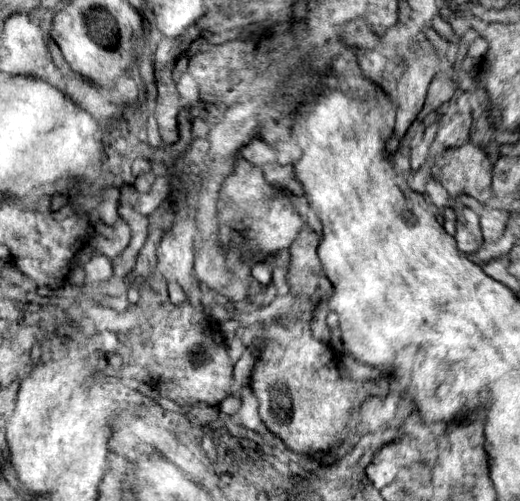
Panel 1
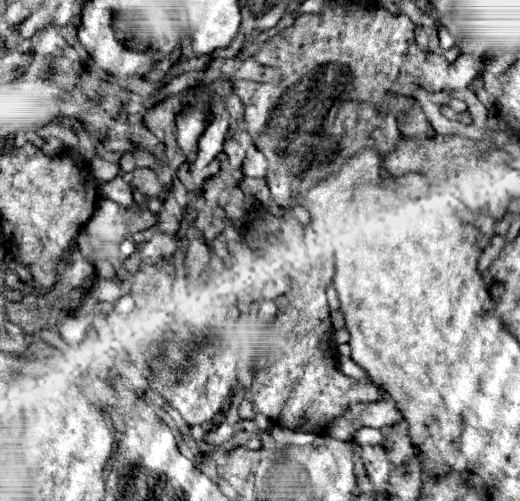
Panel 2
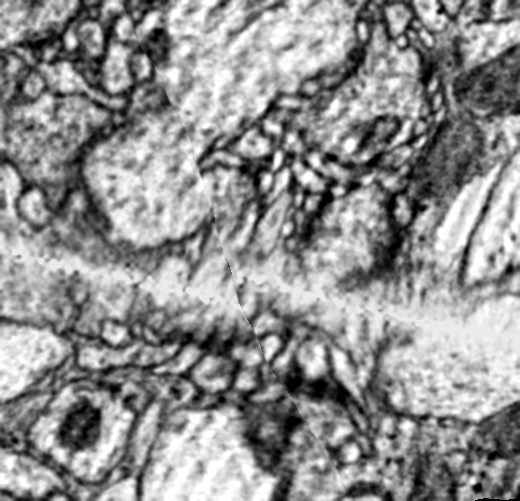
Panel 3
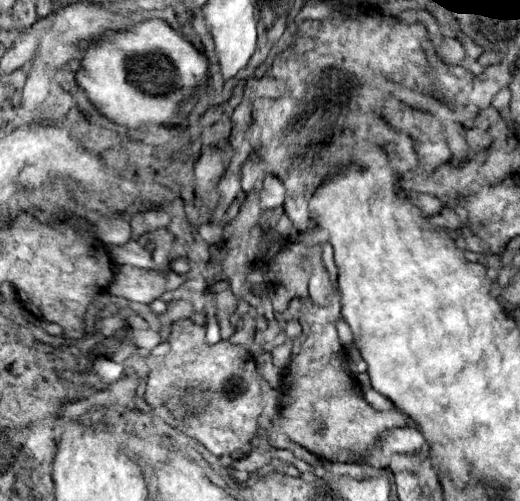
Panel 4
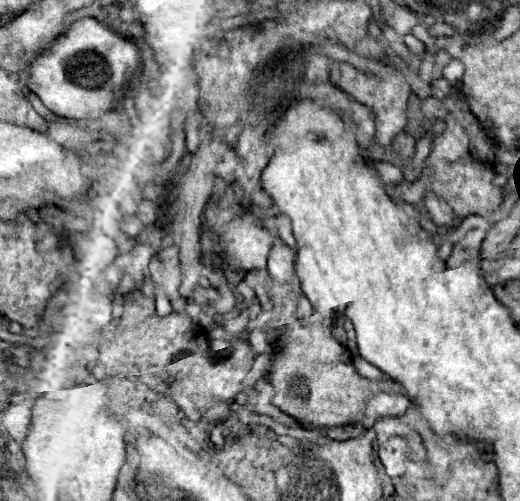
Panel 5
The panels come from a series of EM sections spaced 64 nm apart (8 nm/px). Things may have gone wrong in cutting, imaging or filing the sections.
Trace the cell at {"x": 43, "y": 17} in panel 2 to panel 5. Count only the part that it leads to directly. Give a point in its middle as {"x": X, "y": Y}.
{"x": 30, "y": 31}

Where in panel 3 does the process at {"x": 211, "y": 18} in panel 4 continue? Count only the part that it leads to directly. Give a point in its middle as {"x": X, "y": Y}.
{"x": 17, "y": 357}

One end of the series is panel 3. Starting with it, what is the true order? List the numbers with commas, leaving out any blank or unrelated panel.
3, 1, 5, 4, 2

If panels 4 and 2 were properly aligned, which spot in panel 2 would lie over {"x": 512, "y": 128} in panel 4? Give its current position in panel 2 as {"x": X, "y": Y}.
{"x": 491, "y": 110}

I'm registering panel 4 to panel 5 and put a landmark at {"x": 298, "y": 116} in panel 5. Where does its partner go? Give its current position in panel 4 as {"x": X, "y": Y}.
{"x": 342, "y": 147}

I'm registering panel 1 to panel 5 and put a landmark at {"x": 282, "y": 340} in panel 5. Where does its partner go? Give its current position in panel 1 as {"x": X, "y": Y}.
{"x": 258, "y": 343}

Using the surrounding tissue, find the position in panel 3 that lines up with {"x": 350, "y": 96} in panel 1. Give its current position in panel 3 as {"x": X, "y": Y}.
{"x": 99, "y": 194}

